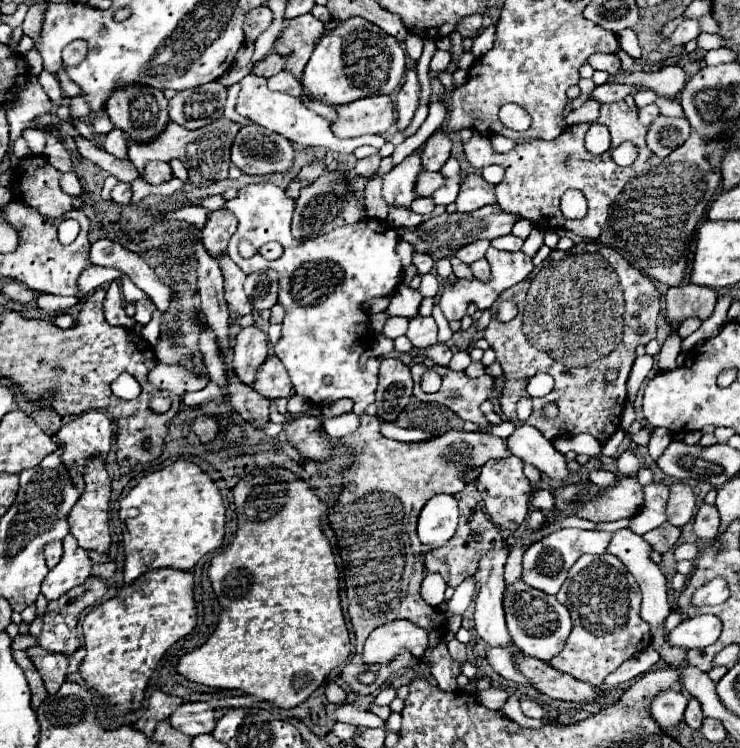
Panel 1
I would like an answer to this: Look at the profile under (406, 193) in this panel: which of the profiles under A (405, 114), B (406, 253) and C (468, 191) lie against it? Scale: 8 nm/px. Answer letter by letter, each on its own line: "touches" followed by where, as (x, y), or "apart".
A: apart
B: apart
C: apart

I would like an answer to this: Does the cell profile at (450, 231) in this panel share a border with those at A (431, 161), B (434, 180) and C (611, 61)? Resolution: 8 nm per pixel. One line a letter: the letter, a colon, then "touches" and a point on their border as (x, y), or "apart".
A: apart
B: apart
C: apart

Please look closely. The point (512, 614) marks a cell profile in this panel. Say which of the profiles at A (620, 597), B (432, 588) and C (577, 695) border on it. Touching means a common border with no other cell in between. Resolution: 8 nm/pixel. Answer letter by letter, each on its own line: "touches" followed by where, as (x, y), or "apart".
A: touches (571, 629)
B: apart
C: touches (535, 657)

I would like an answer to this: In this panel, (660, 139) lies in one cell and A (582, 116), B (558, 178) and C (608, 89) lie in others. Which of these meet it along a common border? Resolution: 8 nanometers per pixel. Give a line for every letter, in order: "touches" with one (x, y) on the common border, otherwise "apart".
A: apart
B: touches (668, 154)
C: apart

